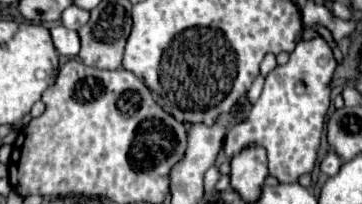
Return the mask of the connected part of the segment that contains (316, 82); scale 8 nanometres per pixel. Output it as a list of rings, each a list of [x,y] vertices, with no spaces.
[[[325,39],[299,41],[289,63],[275,67],[265,77],[263,93],[247,117],[229,129],[223,143],[225,155],[233,159],[247,147],[265,147],[269,155],[269,173],[281,183],[297,183],[299,175],[313,171],[329,109],[329,81],[335,67],[337,61]]]

